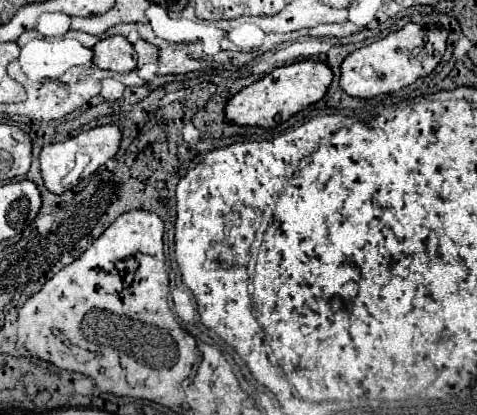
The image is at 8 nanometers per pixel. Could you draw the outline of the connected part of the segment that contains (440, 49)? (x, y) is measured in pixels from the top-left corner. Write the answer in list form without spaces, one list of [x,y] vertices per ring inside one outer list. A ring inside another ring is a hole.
[[[407,23],[403,29],[389,33],[387,37],[353,51],[341,63],[341,89],[359,99],[399,91],[411,85],[415,79],[429,75],[443,59],[447,47],[447,29],[439,25],[417,25]]]

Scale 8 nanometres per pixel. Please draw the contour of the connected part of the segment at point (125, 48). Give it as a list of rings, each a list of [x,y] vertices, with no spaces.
[[[111,35],[93,47],[93,63],[115,73],[129,73],[137,65],[137,53],[123,35]]]

